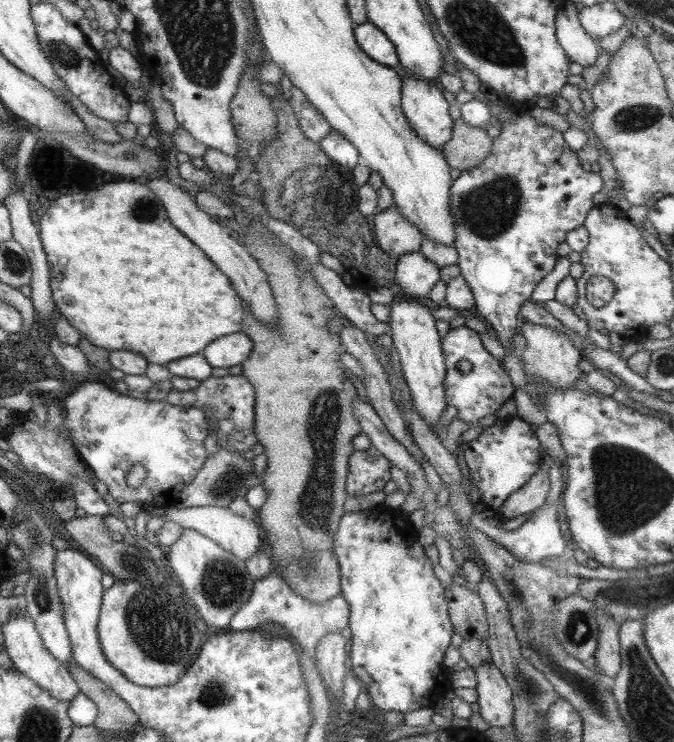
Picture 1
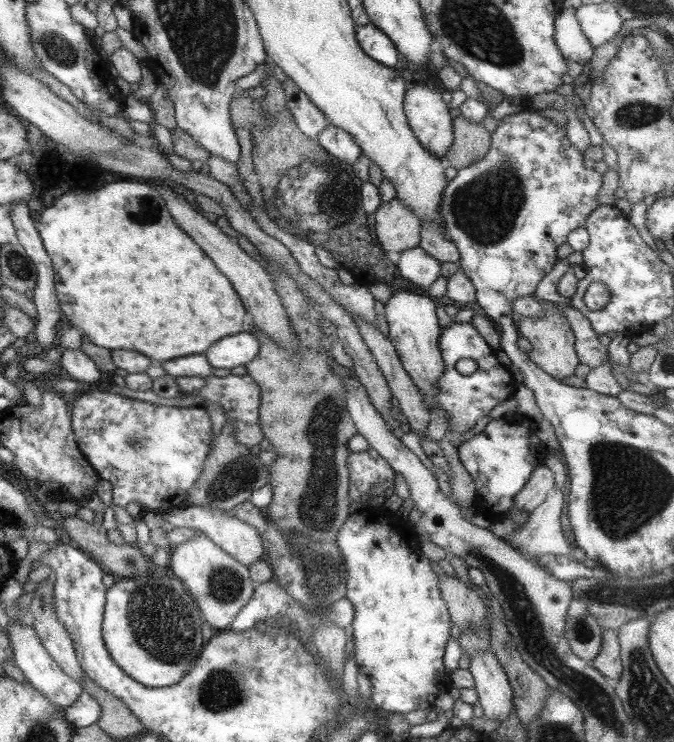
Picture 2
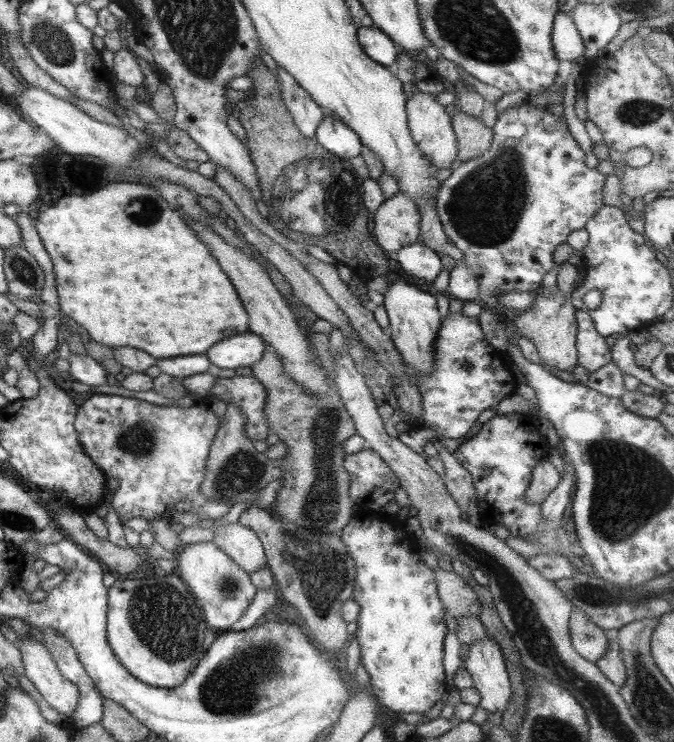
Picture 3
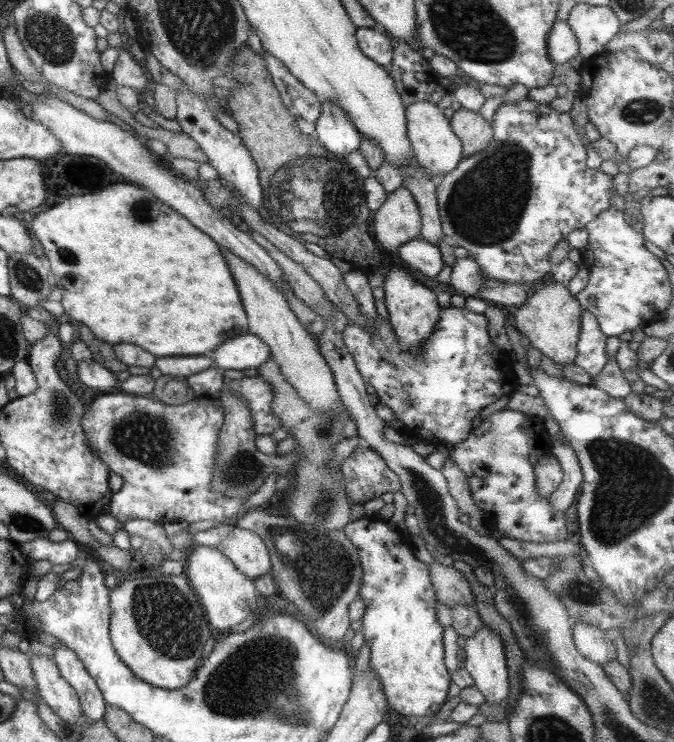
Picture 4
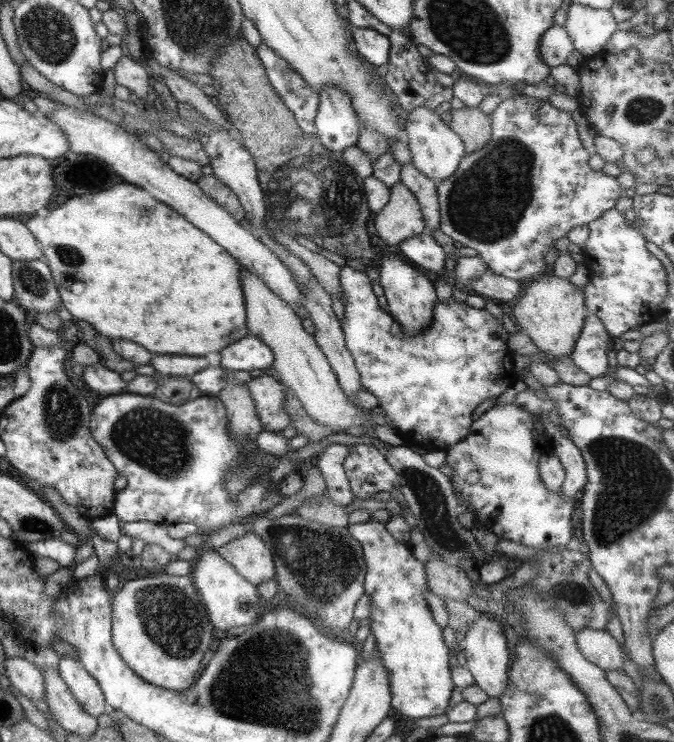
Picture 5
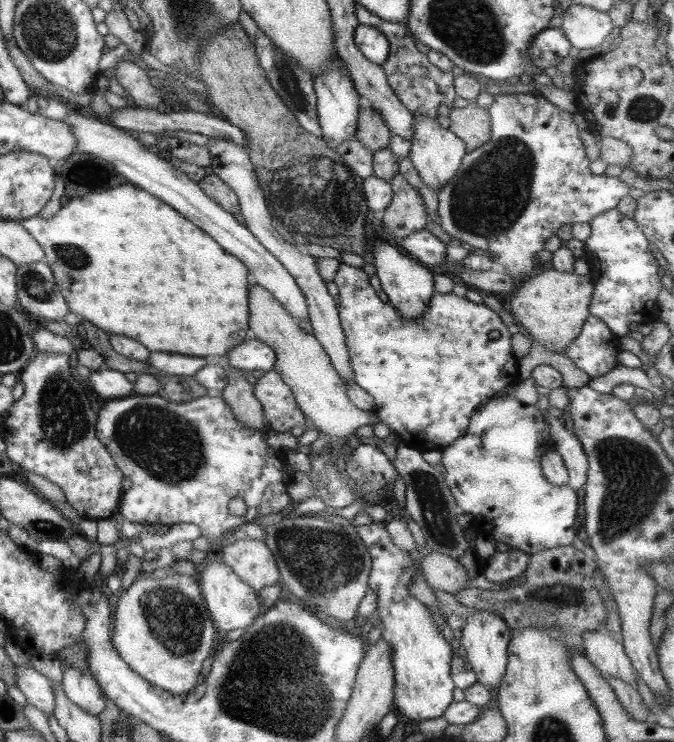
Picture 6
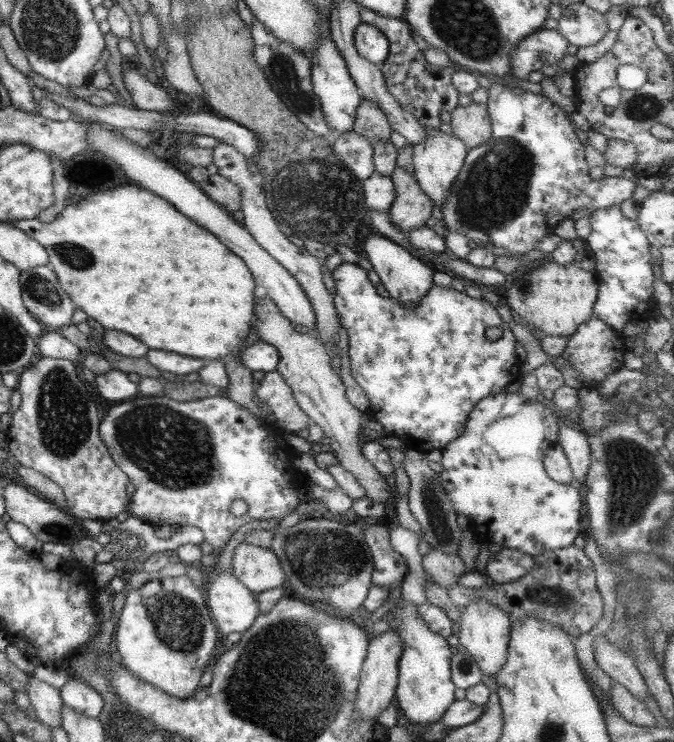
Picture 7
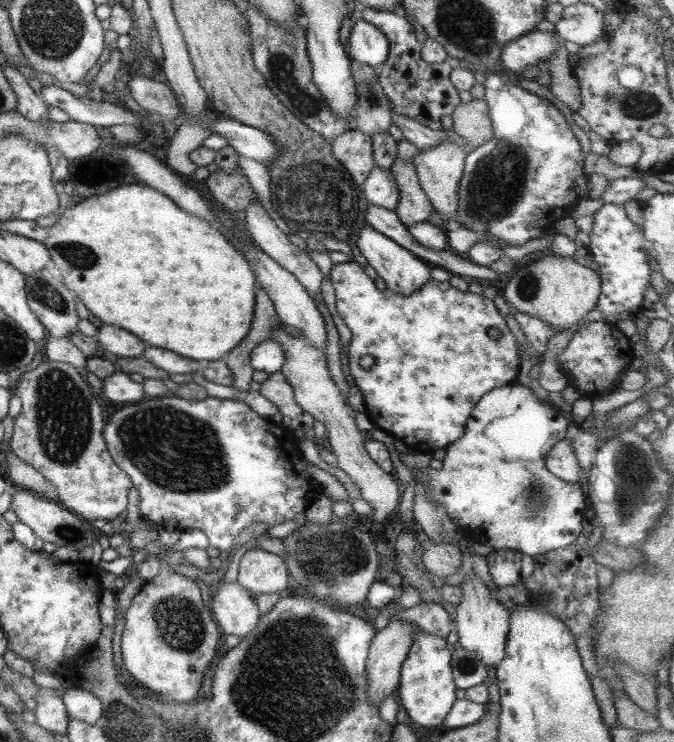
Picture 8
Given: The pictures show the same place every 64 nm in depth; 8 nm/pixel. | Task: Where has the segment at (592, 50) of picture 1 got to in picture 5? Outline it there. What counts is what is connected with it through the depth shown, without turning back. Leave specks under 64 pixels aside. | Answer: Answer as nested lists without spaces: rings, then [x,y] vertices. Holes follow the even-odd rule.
[[[553,23],[541,37],[539,58],[548,67],[565,65],[573,49],[565,27]]]

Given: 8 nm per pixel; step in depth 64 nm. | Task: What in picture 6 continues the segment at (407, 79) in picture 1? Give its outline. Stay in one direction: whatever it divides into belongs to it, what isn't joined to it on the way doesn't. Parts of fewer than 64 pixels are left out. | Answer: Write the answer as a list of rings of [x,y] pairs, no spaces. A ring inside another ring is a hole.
[[[415,115],[412,120],[412,135],[409,139],[408,159],[419,173],[422,183],[436,194],[441,186],[451,178],[458,169],[465,152],[465,143],[448,128],[442,127],[436,119],[425,115]]]

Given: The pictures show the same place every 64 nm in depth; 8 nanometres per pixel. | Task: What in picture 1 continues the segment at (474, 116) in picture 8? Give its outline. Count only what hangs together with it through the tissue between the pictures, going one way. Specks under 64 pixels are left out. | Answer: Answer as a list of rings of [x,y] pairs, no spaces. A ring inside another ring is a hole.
[[[461,118],[452,124],[451,136],[441,145],[445,162],[455,170],[471,170],[489,156],[492,139],[482,127],[467,126]]]

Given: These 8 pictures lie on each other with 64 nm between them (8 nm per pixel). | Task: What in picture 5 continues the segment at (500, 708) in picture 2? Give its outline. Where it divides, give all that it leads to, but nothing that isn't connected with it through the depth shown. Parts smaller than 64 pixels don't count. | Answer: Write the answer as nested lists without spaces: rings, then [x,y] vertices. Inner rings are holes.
[[[479,615],[475,622],[468,624],[459,648],[463,650],[465,668],[471,673],[474,684],[489,698],[499,698],[505,692],[509,669],[505,635],[499,622]]]

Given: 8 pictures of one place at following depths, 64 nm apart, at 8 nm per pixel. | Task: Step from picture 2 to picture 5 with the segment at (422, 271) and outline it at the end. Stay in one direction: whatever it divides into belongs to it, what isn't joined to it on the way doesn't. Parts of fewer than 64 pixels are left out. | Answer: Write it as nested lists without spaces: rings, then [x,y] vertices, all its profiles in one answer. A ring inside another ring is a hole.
[[[424,232],[411,238],[406,238],[397,244],[407,264],[427,270],[431,274],[441,273],[444,267],[445,251],[434,241],[431,235]]]

